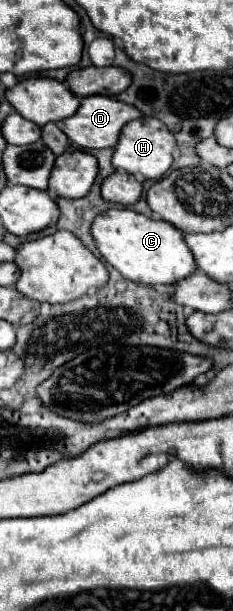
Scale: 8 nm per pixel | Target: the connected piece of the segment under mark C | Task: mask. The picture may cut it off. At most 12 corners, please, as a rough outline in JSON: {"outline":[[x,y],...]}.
{"outline":[[131,209],[97,215],[101,257],[125,279],[169,285],[197,267],[183,233]]}

